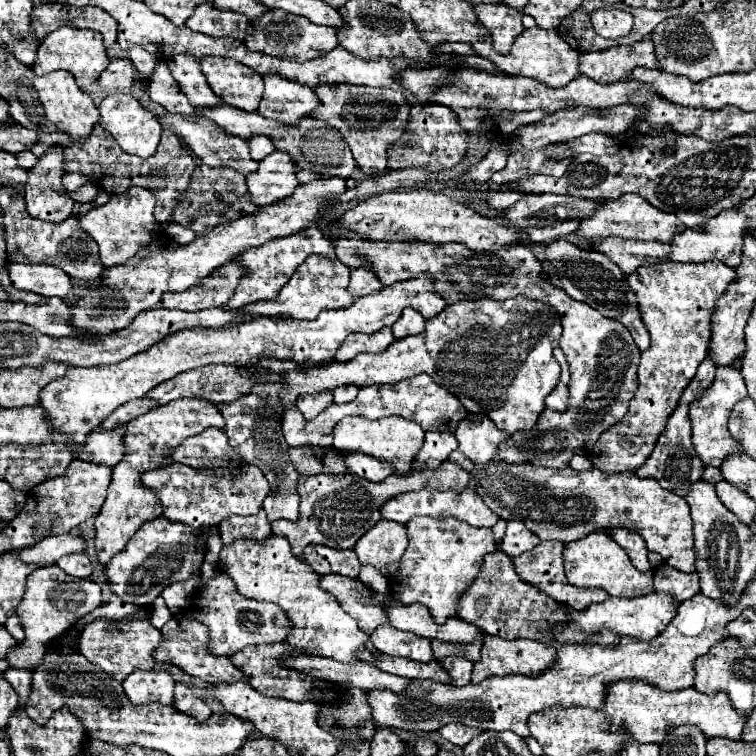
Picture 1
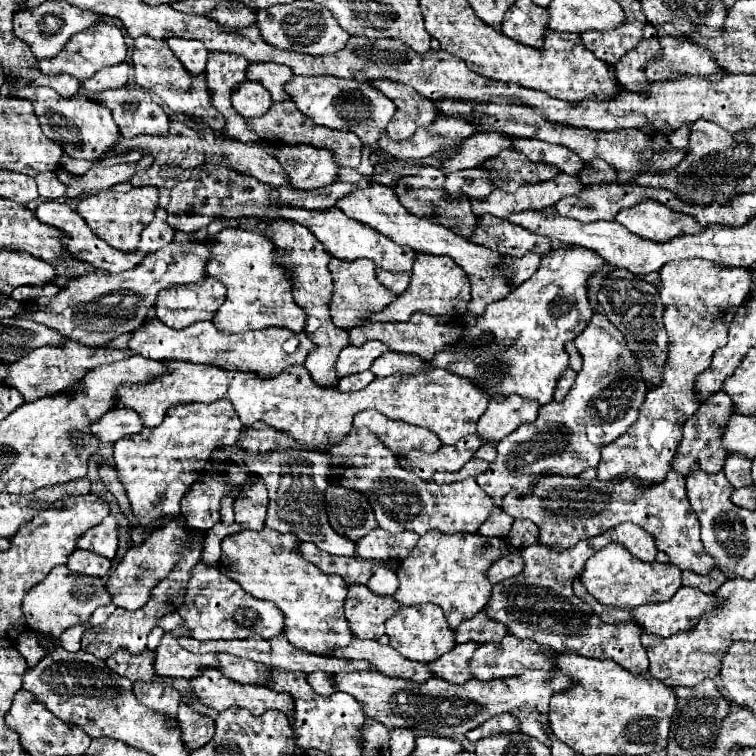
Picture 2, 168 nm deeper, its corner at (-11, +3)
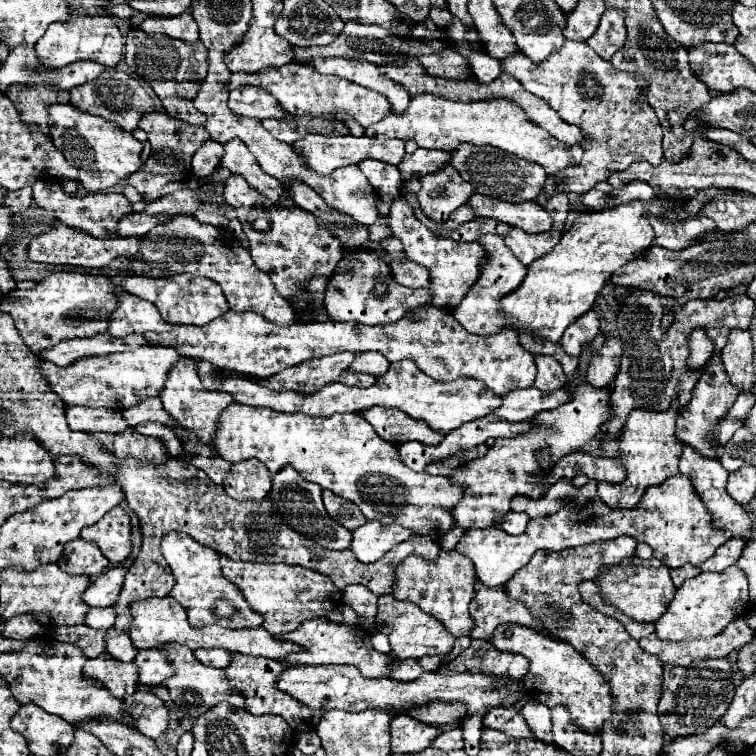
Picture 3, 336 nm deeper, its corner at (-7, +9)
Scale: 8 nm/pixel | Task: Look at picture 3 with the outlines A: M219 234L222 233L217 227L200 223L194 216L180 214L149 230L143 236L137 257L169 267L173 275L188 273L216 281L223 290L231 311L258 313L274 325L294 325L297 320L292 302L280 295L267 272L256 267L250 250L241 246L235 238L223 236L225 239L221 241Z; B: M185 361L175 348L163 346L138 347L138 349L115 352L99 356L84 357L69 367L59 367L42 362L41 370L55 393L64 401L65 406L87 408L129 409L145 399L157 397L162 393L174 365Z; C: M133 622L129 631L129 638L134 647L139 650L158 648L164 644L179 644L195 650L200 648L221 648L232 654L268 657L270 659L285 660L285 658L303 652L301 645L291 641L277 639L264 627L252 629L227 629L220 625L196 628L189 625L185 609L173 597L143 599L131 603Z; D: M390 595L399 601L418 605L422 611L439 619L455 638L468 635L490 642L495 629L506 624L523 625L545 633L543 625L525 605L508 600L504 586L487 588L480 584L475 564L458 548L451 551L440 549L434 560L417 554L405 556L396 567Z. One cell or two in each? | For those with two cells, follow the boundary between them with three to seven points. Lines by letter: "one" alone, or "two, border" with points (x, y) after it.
A: one
B: one
C: one
D: two, border (477, 580), (474, 583), (475, 594), (467, 610), (472, 620), (470, 635)

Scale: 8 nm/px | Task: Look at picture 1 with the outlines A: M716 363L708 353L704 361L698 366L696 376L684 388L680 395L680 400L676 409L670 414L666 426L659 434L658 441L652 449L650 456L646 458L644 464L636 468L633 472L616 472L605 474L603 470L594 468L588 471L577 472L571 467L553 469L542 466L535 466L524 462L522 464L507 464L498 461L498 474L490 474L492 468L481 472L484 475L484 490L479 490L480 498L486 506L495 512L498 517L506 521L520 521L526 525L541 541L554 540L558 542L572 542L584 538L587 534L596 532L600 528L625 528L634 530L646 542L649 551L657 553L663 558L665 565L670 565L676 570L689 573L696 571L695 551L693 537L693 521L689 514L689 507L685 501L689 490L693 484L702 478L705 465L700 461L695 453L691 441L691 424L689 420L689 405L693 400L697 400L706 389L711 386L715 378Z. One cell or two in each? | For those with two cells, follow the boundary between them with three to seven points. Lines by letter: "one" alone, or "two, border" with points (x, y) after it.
A: two, border (632, 473), (640, 477), (652, 477), (664, 489), (671, 490), (684, 498)

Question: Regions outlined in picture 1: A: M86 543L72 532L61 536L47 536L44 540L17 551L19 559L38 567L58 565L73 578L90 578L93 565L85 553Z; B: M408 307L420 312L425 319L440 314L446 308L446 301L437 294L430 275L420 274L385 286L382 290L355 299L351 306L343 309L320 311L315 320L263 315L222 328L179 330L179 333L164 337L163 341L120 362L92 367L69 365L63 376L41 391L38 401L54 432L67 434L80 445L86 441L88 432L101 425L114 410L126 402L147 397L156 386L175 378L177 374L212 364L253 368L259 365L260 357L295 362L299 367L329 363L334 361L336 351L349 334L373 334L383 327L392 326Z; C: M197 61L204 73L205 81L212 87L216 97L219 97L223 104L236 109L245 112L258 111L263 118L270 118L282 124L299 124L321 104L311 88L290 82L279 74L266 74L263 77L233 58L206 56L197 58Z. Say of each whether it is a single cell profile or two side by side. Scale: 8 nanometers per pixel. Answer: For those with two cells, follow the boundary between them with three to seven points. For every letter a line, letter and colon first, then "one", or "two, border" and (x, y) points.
A: two, border (82, 552), (67, 553), (56, 564)
B: one
C: two, border (263, 77), (264, 87), (256, 108), (257, 110)

